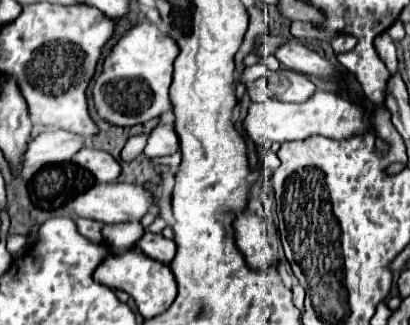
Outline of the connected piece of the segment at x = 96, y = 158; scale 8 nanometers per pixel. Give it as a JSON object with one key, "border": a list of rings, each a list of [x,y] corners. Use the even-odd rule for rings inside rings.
{"border":[[[91,145],[83,147],[81,151],[77,151],[75,153],[75,161],[81,167],[89,169],[97,177],[97,181],[101,181],[101,183],[115,183],[119,173],[121,173],[119,163],[107,151],[95,149]]]}

